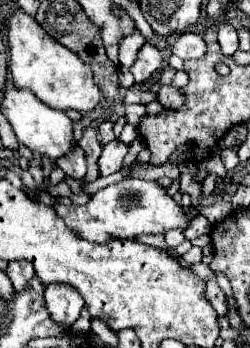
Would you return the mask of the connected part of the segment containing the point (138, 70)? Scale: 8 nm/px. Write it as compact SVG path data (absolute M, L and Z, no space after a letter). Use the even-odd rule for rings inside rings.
M144 44L138 52L138 58L134 62L134 66L130 68L130 72L134 74L136 78L136 84L144 84L148 82L158 70L162 68L162 54L150 46L150 44Z

